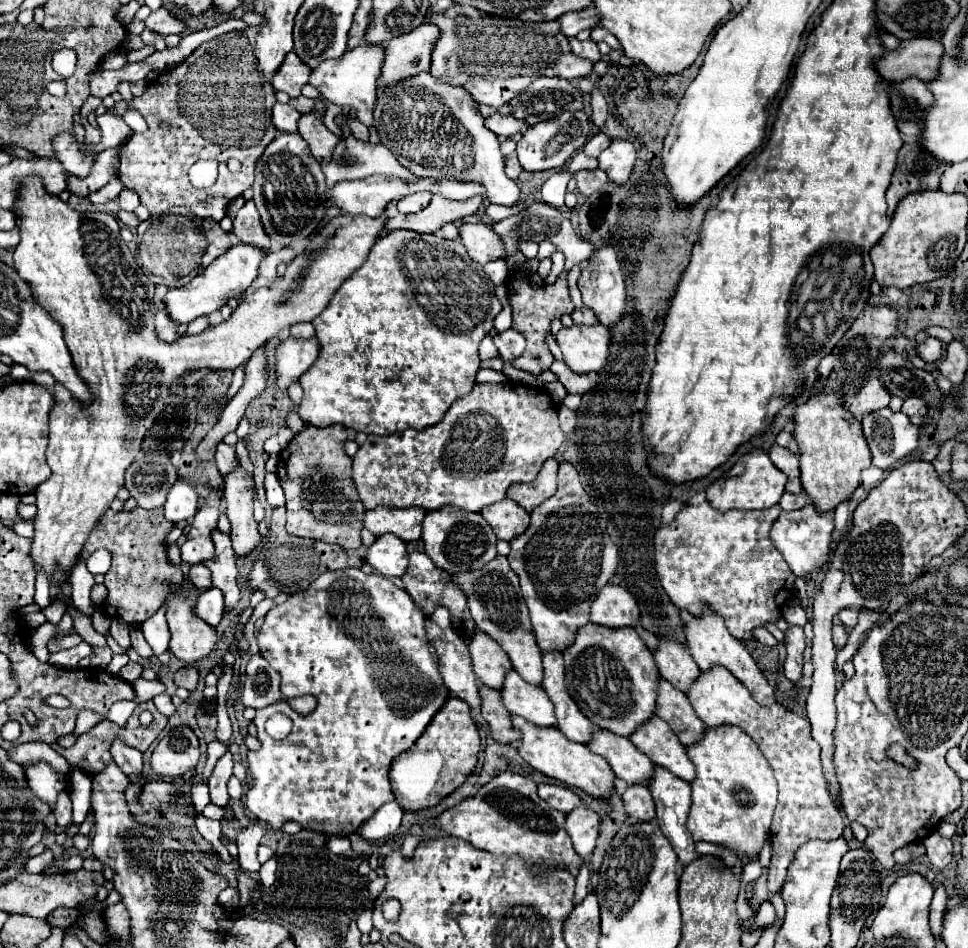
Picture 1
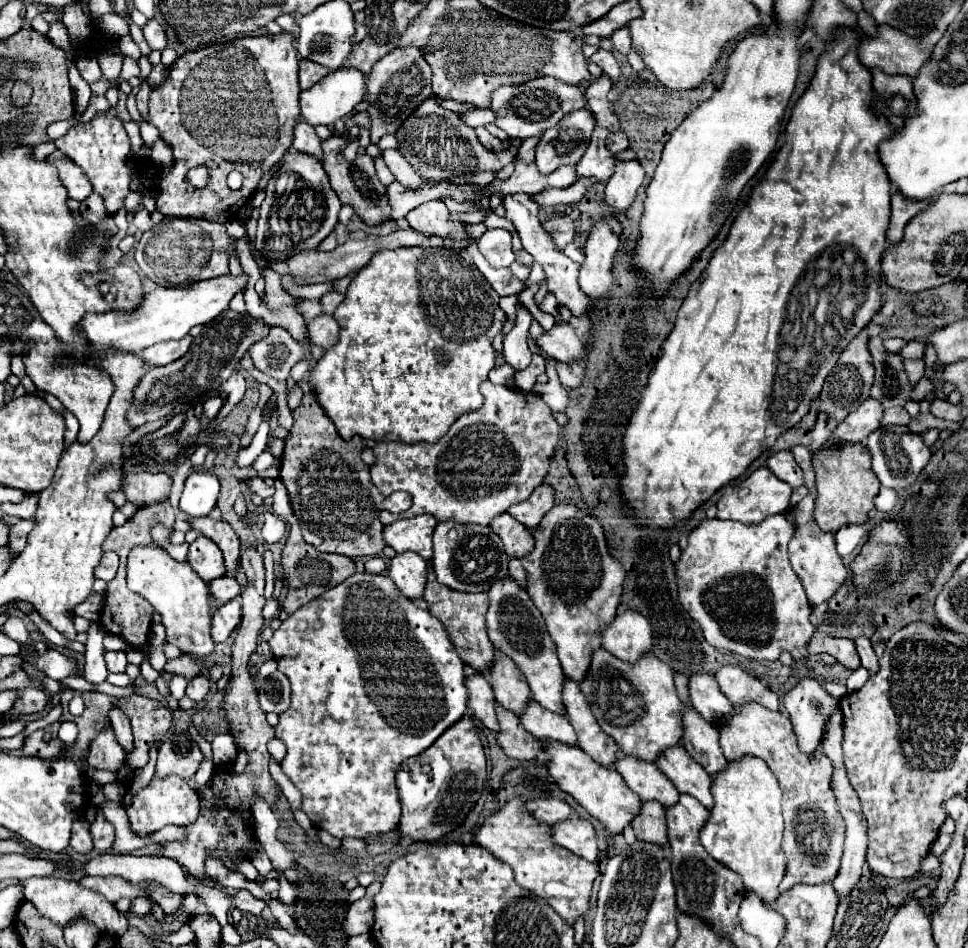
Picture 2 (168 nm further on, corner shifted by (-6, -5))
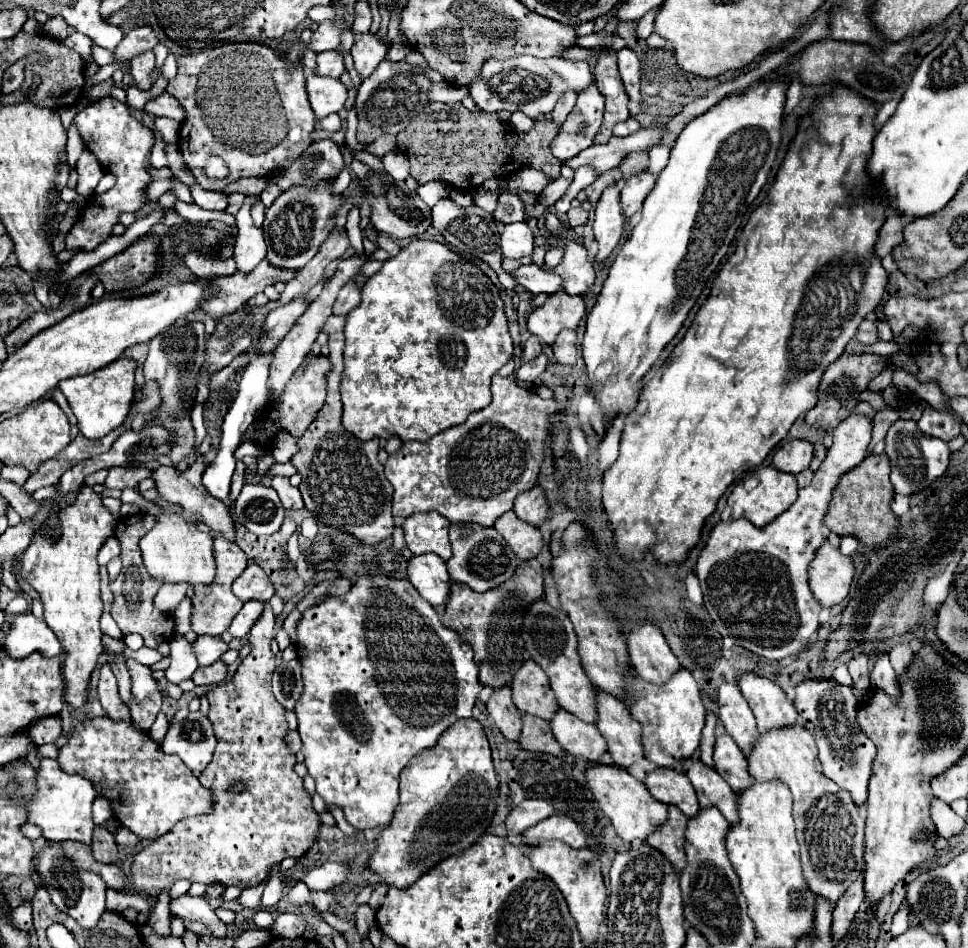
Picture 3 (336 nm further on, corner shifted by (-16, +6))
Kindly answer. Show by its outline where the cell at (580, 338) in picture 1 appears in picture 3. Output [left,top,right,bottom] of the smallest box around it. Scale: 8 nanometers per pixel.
[526,289,586,343]

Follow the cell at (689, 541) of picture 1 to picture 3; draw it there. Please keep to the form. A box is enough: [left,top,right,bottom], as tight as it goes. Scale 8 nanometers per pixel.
[696,415,872,661]

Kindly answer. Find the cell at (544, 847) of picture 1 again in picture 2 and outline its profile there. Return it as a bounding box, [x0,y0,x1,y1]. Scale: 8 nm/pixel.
[474,796,598,924]

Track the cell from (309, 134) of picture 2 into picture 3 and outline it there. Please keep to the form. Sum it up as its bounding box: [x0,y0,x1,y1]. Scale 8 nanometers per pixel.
[276,141,344,191]

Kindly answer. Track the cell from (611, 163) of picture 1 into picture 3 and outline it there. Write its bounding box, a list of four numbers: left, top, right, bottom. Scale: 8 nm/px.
[622,171,656,219]

